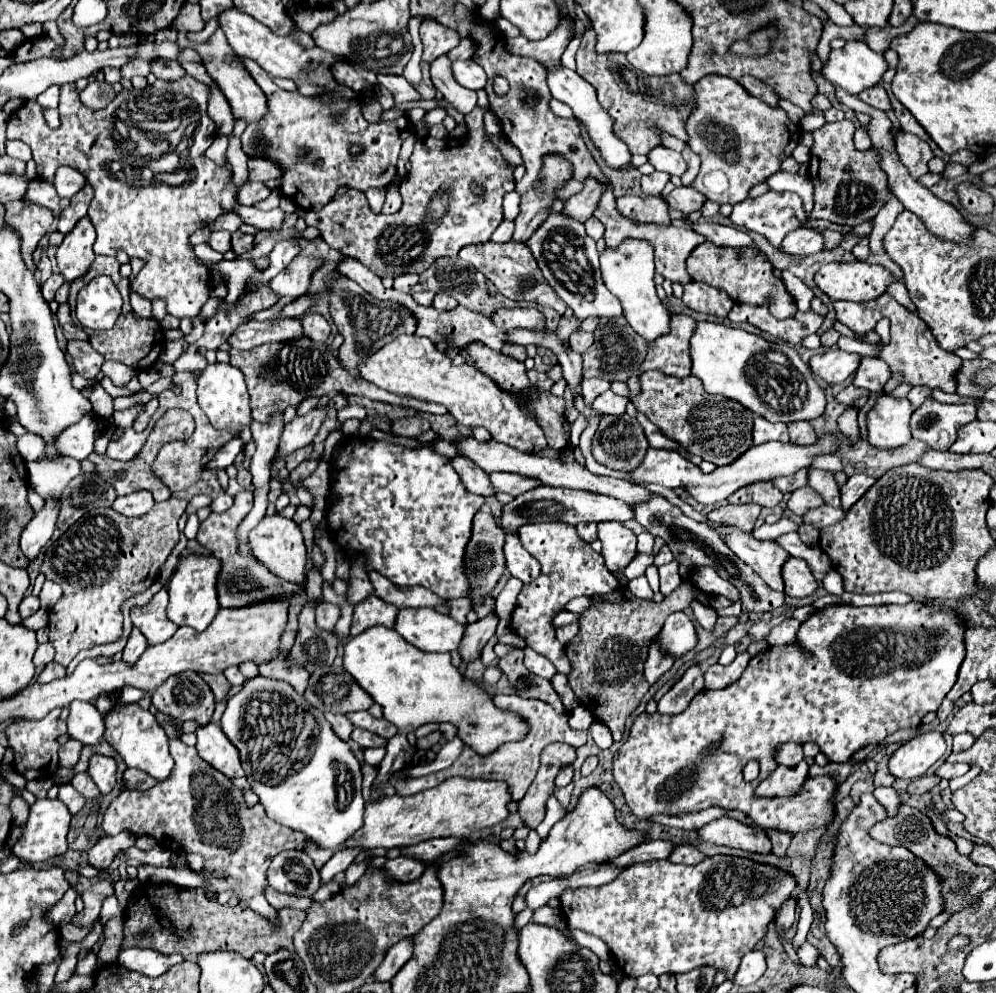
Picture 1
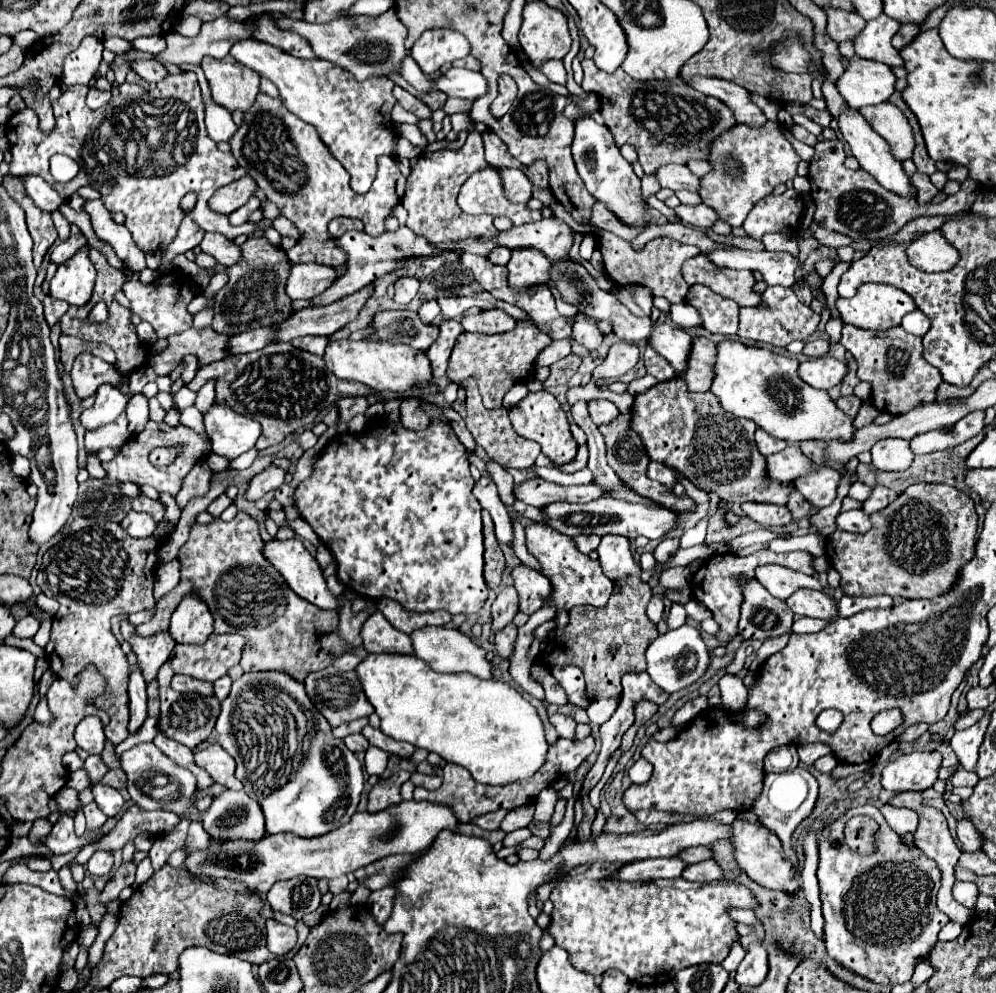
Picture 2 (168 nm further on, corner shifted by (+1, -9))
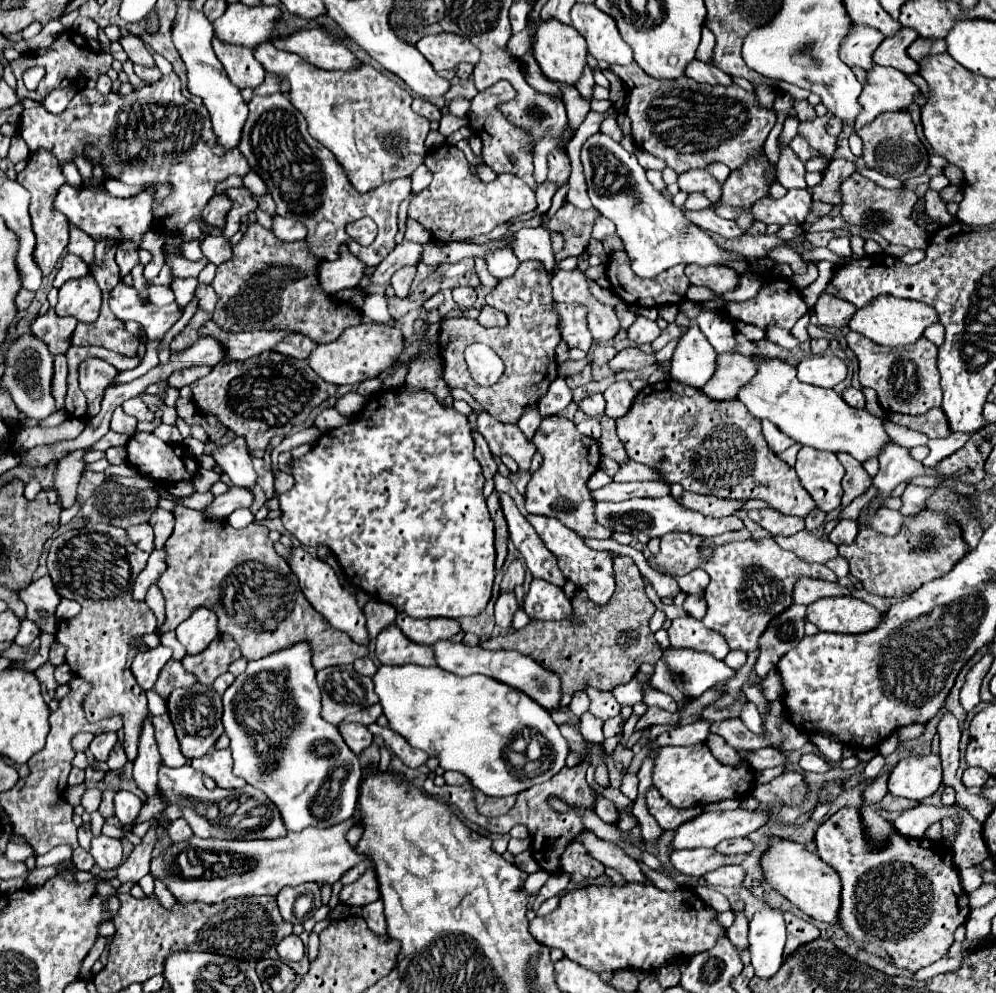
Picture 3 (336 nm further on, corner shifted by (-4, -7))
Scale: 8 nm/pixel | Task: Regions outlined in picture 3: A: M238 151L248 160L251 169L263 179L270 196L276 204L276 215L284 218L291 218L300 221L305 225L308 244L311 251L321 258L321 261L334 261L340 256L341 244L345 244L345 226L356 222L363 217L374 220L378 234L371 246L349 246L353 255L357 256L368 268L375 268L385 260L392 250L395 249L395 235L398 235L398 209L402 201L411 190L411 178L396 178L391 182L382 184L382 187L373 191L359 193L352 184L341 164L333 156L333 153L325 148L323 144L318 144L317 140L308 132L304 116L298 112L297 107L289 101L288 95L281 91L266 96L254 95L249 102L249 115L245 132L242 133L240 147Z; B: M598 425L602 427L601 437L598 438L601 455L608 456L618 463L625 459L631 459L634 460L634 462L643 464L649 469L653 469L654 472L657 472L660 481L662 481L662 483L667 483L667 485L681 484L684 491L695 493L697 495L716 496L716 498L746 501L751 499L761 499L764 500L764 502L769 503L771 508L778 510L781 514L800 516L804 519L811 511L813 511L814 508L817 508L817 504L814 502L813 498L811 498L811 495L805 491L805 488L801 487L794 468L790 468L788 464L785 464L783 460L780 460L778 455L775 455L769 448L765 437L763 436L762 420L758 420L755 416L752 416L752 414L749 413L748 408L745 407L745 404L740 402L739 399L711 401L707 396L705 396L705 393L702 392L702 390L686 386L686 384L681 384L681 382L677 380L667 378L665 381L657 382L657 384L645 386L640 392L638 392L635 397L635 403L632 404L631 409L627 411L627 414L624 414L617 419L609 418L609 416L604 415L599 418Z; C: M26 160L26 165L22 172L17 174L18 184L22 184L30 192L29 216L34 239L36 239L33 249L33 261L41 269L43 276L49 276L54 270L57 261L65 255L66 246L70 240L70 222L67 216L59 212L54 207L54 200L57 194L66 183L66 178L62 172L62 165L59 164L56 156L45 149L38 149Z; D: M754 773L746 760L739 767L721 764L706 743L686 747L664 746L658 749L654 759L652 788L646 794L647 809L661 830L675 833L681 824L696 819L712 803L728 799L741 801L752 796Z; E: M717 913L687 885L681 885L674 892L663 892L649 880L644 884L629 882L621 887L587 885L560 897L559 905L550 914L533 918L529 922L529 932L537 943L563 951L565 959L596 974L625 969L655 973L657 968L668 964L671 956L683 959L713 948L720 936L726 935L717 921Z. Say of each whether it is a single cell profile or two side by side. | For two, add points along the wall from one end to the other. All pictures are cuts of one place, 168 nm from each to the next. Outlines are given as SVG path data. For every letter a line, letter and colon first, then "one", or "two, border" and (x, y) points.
A: one
B: two, border (616, 419), (615, 433), (622, 443), (628, 458)
C: one
D: two, border (652, 787), (674, 807), (688, 808), (700, 805), (705, 808)
E: one

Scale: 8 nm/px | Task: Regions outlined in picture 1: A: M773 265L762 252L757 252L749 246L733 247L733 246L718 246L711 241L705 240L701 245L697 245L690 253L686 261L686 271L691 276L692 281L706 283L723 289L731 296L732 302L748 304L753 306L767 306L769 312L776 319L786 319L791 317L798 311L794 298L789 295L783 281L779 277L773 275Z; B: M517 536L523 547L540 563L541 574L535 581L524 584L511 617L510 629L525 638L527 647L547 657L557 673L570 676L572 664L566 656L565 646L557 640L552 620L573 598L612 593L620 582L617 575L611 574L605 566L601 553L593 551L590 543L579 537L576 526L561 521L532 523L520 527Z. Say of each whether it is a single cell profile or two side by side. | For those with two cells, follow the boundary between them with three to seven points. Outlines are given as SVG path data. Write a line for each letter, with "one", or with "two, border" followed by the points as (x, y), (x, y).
A: one
B: one

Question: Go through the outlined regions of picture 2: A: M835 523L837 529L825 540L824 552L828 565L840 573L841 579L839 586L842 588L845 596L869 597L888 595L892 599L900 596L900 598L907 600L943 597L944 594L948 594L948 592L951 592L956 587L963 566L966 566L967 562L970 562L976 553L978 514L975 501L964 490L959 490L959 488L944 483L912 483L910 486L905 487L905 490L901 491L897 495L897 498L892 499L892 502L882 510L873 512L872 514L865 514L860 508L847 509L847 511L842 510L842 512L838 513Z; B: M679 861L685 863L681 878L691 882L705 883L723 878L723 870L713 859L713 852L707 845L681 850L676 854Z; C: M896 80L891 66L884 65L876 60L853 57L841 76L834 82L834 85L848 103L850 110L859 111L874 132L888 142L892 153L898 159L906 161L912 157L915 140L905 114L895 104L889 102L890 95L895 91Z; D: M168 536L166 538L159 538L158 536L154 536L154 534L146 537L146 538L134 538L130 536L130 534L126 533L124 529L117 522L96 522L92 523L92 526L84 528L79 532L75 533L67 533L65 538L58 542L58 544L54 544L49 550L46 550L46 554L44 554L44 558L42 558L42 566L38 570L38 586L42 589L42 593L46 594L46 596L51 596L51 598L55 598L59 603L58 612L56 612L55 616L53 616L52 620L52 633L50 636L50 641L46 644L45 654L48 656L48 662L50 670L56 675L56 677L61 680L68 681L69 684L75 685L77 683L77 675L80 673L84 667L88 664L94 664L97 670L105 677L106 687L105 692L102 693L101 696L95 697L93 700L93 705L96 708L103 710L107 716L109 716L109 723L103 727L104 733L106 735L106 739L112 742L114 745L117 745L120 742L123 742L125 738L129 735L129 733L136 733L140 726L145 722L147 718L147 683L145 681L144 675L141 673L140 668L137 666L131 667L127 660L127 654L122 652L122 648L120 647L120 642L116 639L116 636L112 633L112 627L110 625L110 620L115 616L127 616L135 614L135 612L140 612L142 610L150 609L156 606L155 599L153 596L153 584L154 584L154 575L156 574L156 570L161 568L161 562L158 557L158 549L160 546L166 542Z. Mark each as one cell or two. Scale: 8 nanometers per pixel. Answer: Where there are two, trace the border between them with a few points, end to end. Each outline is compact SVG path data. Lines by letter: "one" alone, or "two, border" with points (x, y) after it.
A: two, border (869, 514), (868, 521), (870, 526), (863, 532), (837, 529)
B: two, border (712, 859), (703, 859), (685, 865)
C: two, border (888, 101), (863, 105), (858, 110)
D: two, border (132, 667), (128, 671), (126, 686), (128, 696), (127, 729), (129, 732)

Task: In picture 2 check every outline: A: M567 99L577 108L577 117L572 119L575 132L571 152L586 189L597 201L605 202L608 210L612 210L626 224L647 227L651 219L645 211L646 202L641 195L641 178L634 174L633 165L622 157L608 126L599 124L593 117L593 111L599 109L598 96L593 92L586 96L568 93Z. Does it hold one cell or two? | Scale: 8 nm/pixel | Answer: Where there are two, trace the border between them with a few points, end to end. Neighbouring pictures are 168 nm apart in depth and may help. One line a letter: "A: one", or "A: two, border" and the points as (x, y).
A: one

